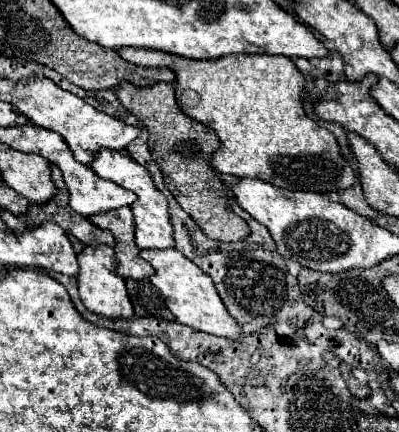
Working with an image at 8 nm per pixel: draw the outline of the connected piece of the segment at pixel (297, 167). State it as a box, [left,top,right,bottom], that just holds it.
[118,48,356,194]

